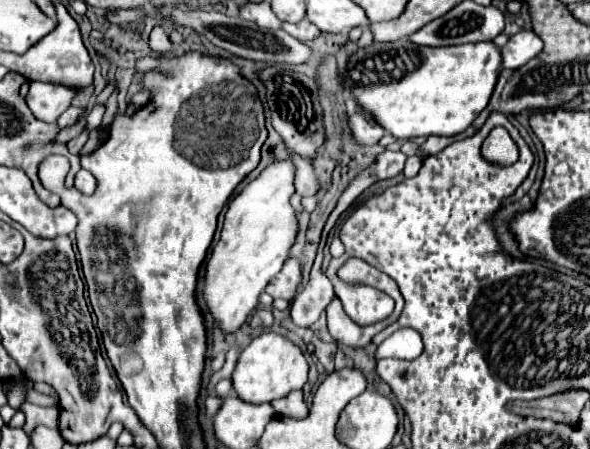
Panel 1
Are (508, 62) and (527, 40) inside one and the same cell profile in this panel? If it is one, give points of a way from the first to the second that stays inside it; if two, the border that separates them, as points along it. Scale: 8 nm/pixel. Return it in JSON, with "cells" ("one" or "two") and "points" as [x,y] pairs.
{"cells":"one","points":[[515,63]]}

